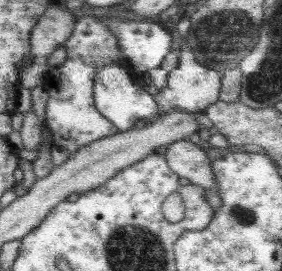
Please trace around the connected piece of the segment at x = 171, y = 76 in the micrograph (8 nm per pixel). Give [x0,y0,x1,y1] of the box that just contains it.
[154,18,222,114]

